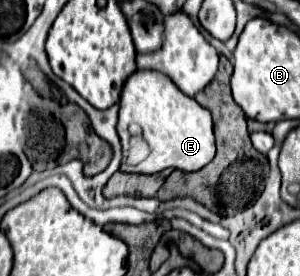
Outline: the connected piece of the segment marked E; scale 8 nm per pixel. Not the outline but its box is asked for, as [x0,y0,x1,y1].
[116,71,216,175]

